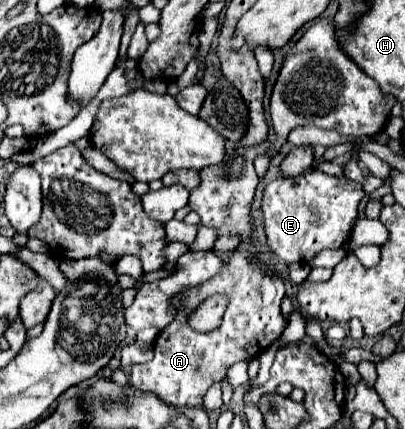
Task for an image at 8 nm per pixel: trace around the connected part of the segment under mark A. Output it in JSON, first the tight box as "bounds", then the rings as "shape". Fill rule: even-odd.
{"bounds":[129,247,287,409],"shape":[[[239,247],[229,257],[227,271],[221,271],[203,285],[187,289],[171,301],[171,307],[181,311],[177,311],[173,321],[157,335],[153,345],[153,359],[149,363],[133,365],[129,377],[131,383],[135,383],[141,391],[155,391],[155,395],[167,399],[167,403],[175,407],[197,409],[203,405],[203,395],[211,383],[221,381],[233,363],[257,357],[283,333],[287,325],[281,315],[281,301],[285,297],[283,279],[271,271],[263,271],[263,267],[255,265],[253,259],[255,255],[251,247]],[[215,293],[231,297],[221,327],[211,333],[197,333],[191,327],[185,327],[185,317],[205,297]]]}

